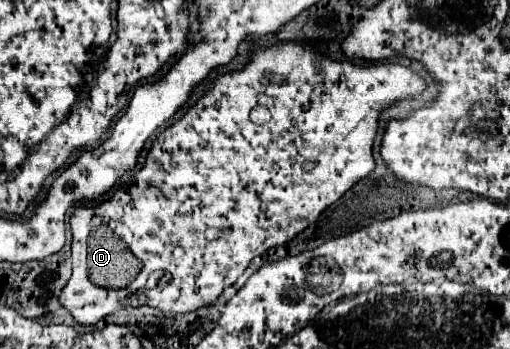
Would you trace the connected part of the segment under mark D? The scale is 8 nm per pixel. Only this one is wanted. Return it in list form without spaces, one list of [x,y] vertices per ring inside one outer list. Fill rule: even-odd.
[[[282,41],[282,43],[276,43],[272,47],[254,47],[248,55],[248,63],[240,71],[230,71],[230,73],[224,73],[224,75],[216,77],[210,83],[210,87],[204,91],[204,95],[186,111],[186,115],[182,119],[178,119],[176,123],[172,123],[168,129],[164,129],[154,139],[142,169],[136,171],[134,177],[130,177],[126,183],[122,183],[120,189],[116,193],[112,193],[100,205],[96,205],[96,207],[76,207],[72,211],[72,217],[70,217],[71,232],[74,235],[71,245],[72,277],[66,283],[66,287],[62,289],[60,303],[72,313],[72,317],[78,323],[84,323],[84,325],[94,325],[102,317],[110,315],[112,311],[122,309],[124,299],[126,299],[126,307],[148,305],[148,307],[156,307],[156,309],[166,311],[166,313],[190,313],[190,311],[196,311],[200,307],[216,305],[220,293],[228,285],[236,283],[236,279],[244,273],[244,269],[248,267],[248,263],[256,255],[262,255],[270,247],[292,241],[306,227],[310,227],[328,205],[338,201],[338,169],[342,169],[342,175],[344,175],[344,193],[352,185],[356,185],[360,179],[364,179],[368,173],[374,171],[376,163],[374,163],[374,157],[372,157],[372,145],[374,145],[374,139],[376,139],[376,133],[378,133],[380,113],[384,109],[396,105],[402,99],[418,97],[424,89],[426,89],[426,81],[416,71],[412,71],[410,67],[396,65],[396,63],[354,65],[350,61],[332,61],[330,57],[322,55],[314,43],[306,45],[306,41],[300,41],[300,43]],[[264,71],[272,71],[272,73],[282,71],[284,77],[288,79],[288,85],[272,85],[272,83],[266,85],[266,81],[262,81]],[[256,105],[264,105],[272,113],[272,119],[268,123],[256,125],[256,123],[250,121],[248,115]],[[308,161],[316,161],[316,163],[314,163],[314,167],[310,167],[306,171],[304,167],[306,167]]]

